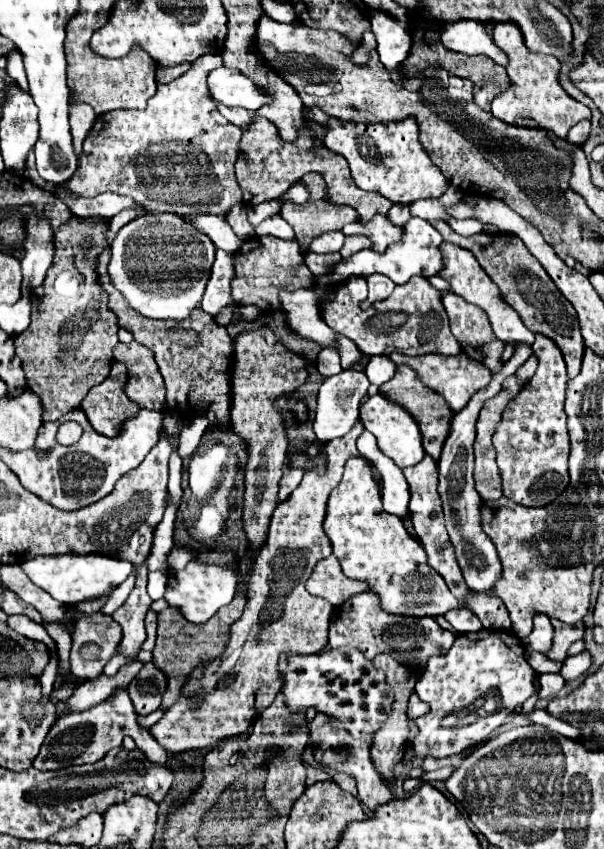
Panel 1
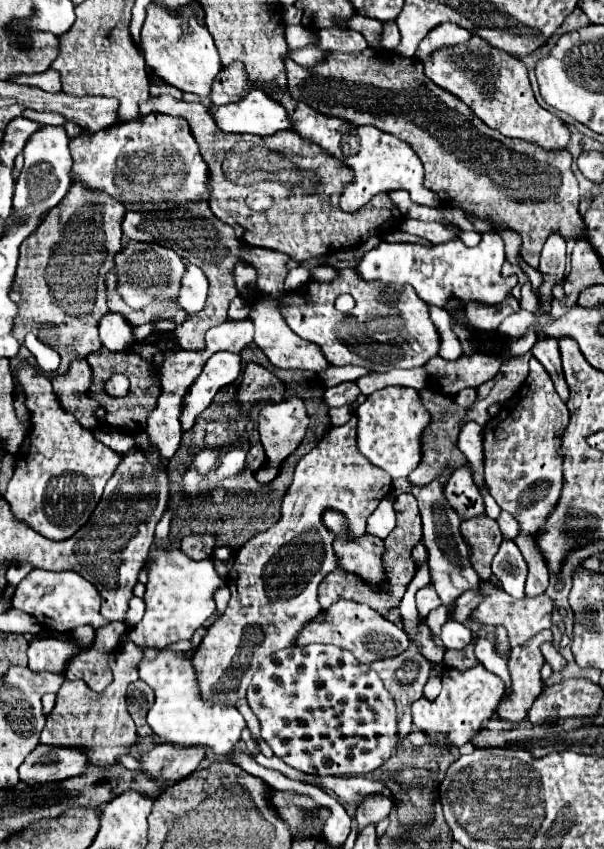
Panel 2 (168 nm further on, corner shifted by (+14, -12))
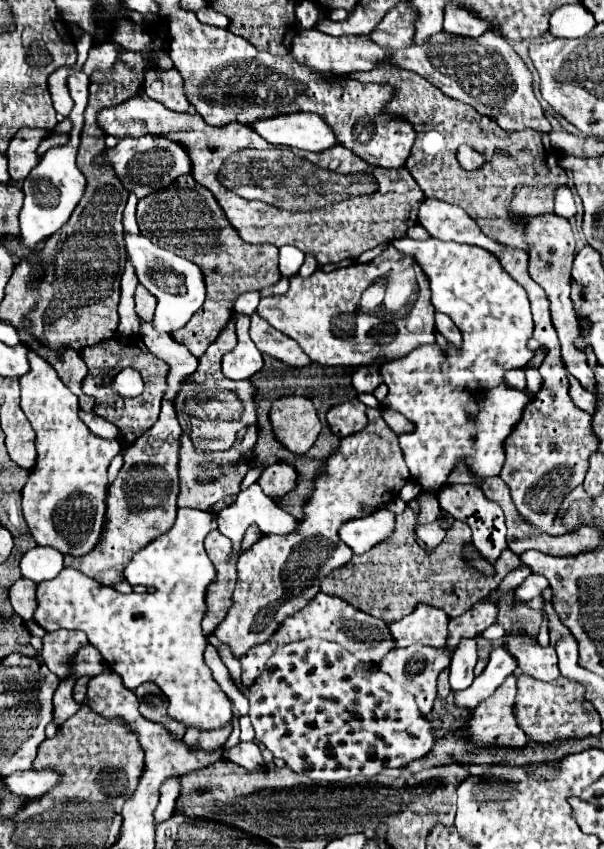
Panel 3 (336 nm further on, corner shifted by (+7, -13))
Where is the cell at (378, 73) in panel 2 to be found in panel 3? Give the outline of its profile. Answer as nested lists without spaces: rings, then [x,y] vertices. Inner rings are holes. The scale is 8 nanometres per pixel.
[[[388,60],[378,62],[368,72],[354,72],[350,78],[394,88],[390,102],[386,102],[386,110],[390,116],[404,118],[416,130],[412,146],[416,162],[408,162],[406,168],[420,184],[426,198],[438,198],[460,206],[476,220],[488,238],[512,248],[526,248],[526,226],[530,216],[524,212],[544,214],[554,210],[554,194],[558,186],[568,184],[566,170],[558,162],[558,152],[554,148],[550,152],[550,136],[546,132],[522,130],[518,134],[508,134],[488,116],[478,114],[472,106],[446,96],[420,78],[420,74],[398,68]],[[460,144],[468,144],[480,152],[486,158],[484,168],[478,168],[476,172],[464,170],[456,160]],[[510,212],[518,212],[520,220],[512,218]]]

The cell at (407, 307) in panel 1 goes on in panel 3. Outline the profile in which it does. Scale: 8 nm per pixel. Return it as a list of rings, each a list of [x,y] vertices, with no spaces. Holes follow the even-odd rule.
[[[378,258],[368,262],[368,264],[356,264],[356,266],[348,266],[348,268],[336,268],[332,272],[324,272],[324,270],[316,270],[310,278],[300,278],[300,276],[292,276],[290,278],[290,288],[286,294],[280,296],[268,296],[262,298],[258,304],[258,312],[260,316],[264,316],[276,330],[288,334],[290,338],[294,338],[304,352],[320,366],[362,366],[362,364],[384,364],[386,360],[396,360],[406,356],[410,350],[418,348],[420,344],[436,344],[436,328],[434,328],[434,306],[430,304],[430,286],[426,276],[418,270],[416,272],[416,280],[420,284],[420,294],[416,304],[412,306],[412,310],[400,320],[400,324],[396,322],[384,322],[378,320],[376,316],[362,316],[358,312],[358,302],[362,292],[372,284],[372,274],[378,274]]]

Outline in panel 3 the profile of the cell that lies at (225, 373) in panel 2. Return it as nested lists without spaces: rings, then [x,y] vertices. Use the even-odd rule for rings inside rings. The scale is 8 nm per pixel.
[[[236,312],[236,334],[238,344],[234,350],[224,354],[222,358],[222,374],[230,380],[248,380],[252,374],[256,374],[262,368],[262,354],[256,350],[254,342],[250,340],[248,328],[250,328],[250,316]]]

